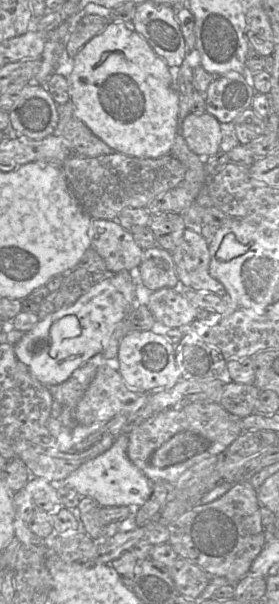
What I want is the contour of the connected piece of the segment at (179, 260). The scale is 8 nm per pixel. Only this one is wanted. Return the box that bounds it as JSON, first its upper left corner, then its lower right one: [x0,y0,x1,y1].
[172,229,227,295]

